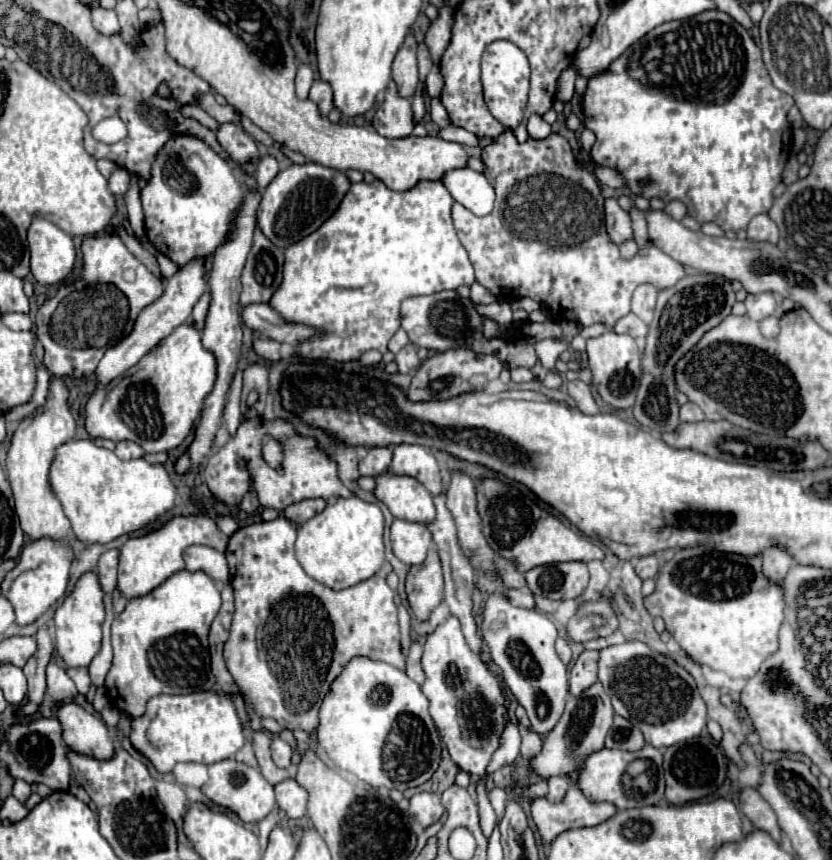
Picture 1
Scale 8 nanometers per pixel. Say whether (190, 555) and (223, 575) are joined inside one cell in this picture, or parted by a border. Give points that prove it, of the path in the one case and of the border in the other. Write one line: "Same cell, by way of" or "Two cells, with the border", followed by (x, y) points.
Same cell, by way of (207, 559)

